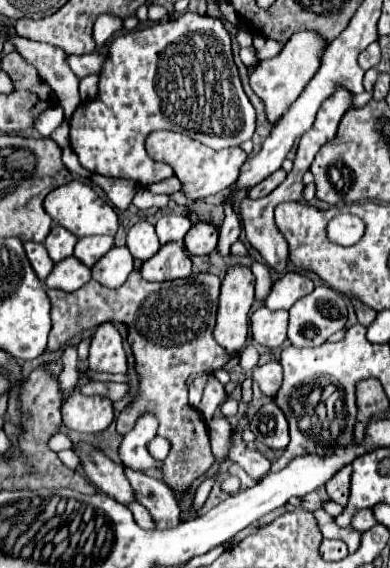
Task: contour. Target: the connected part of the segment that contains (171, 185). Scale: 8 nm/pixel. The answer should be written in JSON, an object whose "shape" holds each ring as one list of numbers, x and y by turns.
{"shape":[[172,176,172,178,166,178,162,182,150,184,148,190,154,194,174,194,174,192,180,192,180,182,176,180,176,176]]}

